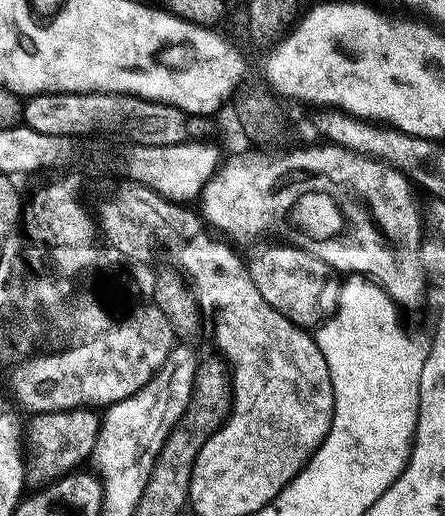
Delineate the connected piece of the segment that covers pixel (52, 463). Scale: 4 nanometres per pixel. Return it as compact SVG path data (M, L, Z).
M73 408L59 412L40 412L28 426L28 452L34 455L32 468L39 472L46 482L53 481L91 459L96 438L102 425L99 413L93 408Z

